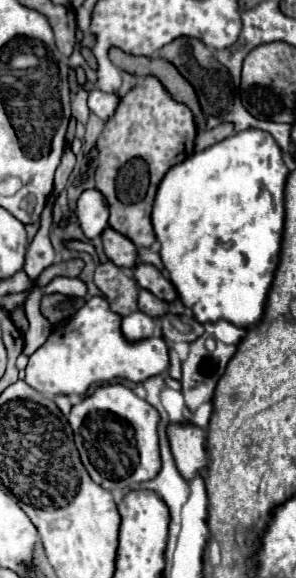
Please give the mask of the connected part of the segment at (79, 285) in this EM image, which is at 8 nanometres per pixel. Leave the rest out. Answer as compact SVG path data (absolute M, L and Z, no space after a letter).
M55 278L44 288L46 294L59 293L67 296L87 296L85 282L79 278Z

